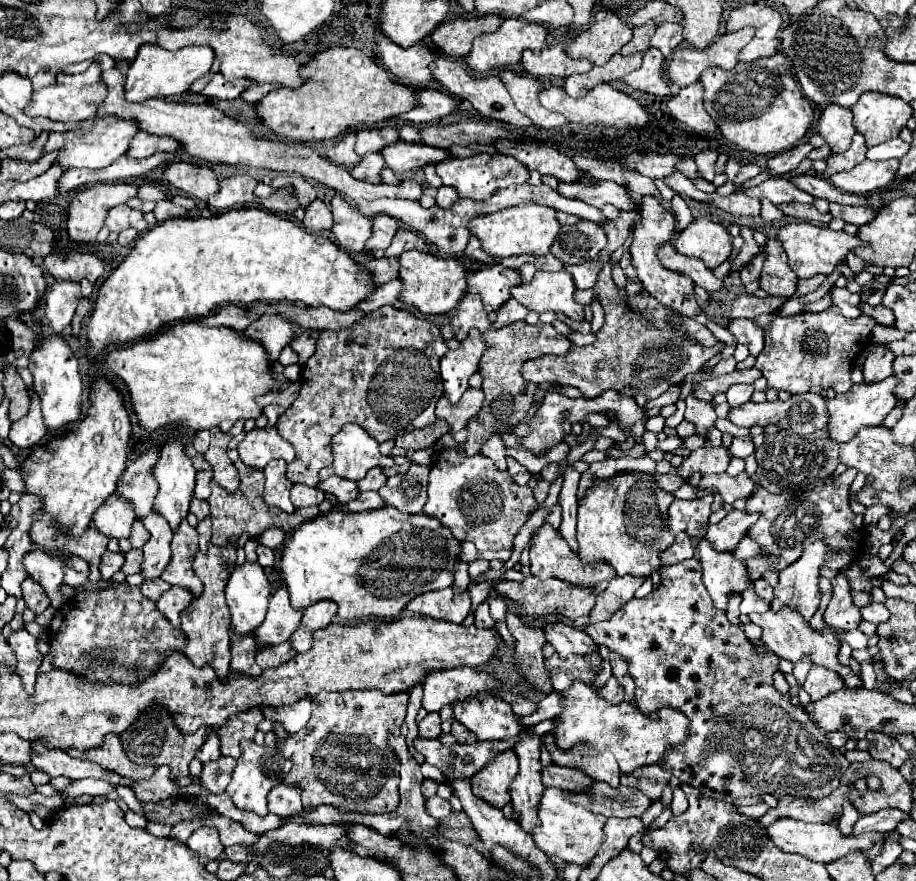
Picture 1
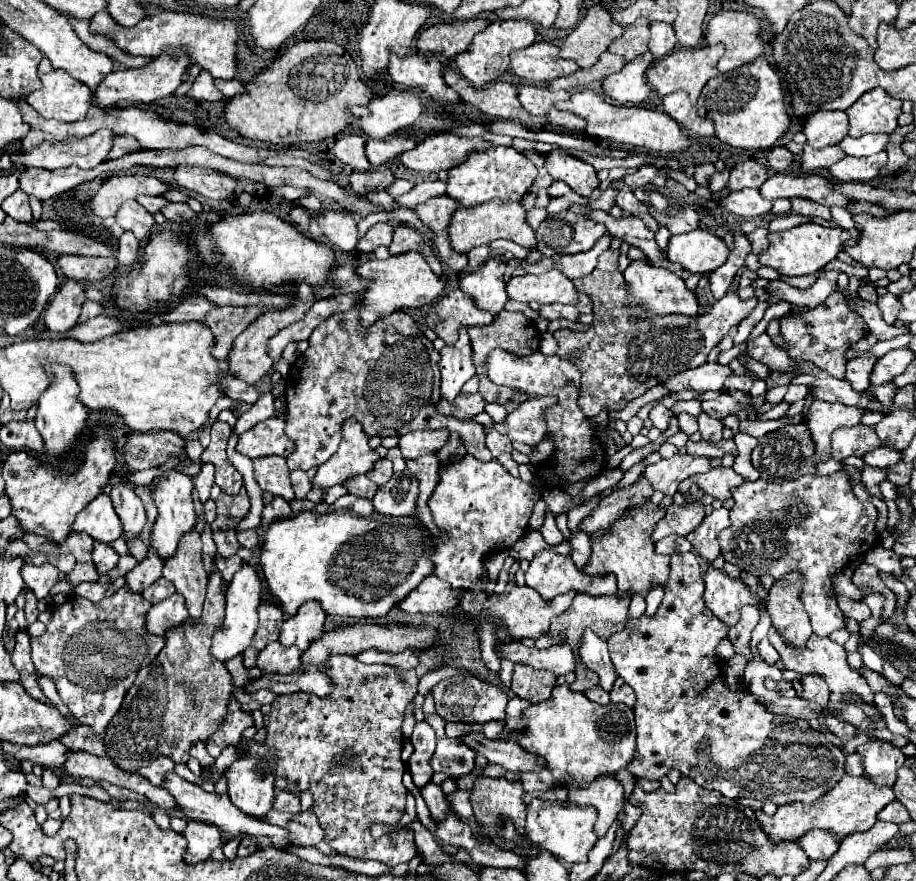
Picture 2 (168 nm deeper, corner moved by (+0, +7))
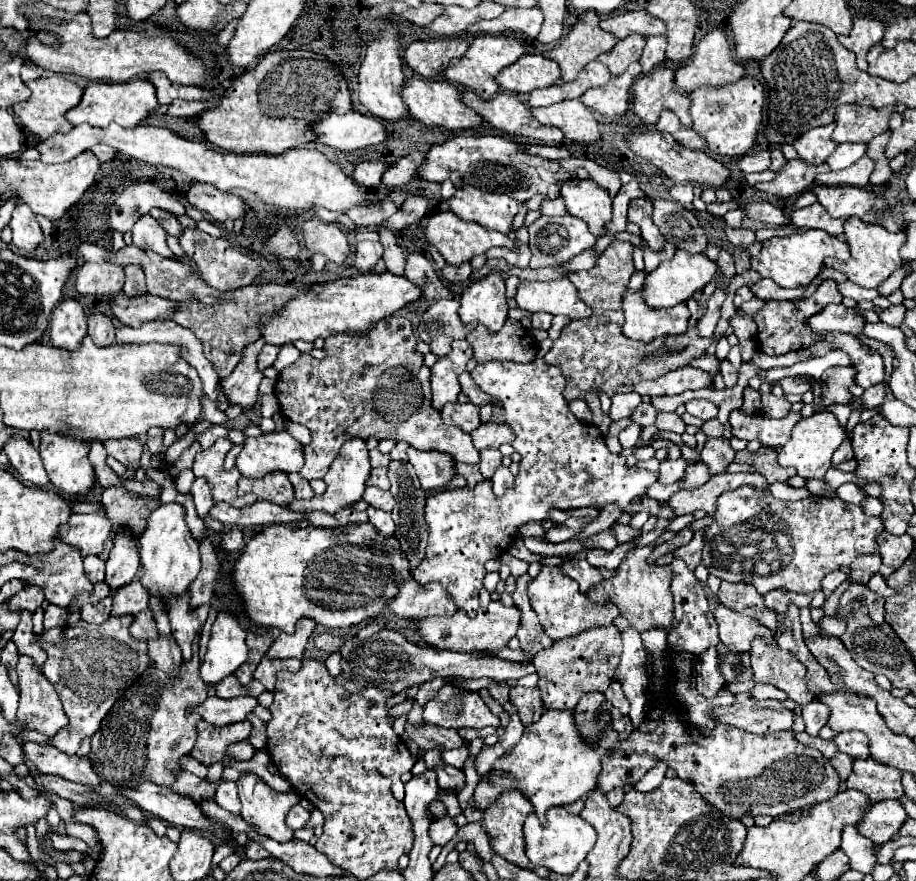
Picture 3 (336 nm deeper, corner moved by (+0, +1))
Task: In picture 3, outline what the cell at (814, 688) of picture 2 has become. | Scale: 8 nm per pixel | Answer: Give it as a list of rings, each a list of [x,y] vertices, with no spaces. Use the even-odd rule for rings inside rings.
[[[810,701],[810,703],[806,703],[804,707],[802,707],[802,719],[804,719],[804,723],[806,723],[806,733],[810,735],[810,737],[818,737],[818,731],[826,725],[826,721],[828,721],[828,715],[830,715],[830,709],[828,709],[828,705],[824,705],[822,701]]]

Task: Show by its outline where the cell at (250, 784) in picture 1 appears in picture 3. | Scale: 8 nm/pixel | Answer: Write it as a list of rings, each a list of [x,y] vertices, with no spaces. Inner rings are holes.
[[[246,773],[246,775],[242,775],[240,779],[238,779],[238,791],[240,791],[240,801],[242,801],[242,819],[248,823],[248,825],[252,825],[252,827],[256,827],[256,831],[258,831],[258,835],[264,835],[264,837],[270,837],[270,839],[274,839],[274,841],[278,841],[278,843],[286,843],[286,841],[294,841],[296,837],[294,837],[294,831],[286,825],[286,813],[290,811],[290,807],[292,805],[296,805],[296,803],[300,803],[303,801],[303,807],[307,810],[310,809],[310,802],[304,797],[298,797],[294,791],[290,791],[290,793],[278,793],[278,791],[274,791],[270,785],[266,785],[260,777],[256,777],[256,775],[252,775],[252,773]]]

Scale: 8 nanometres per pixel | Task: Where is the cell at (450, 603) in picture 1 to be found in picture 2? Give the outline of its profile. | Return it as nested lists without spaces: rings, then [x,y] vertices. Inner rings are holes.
[[[428,575],[398,607],[406,613],[448,613],[460,605],[460,599],[460,591],[452,589],[450,583]]]

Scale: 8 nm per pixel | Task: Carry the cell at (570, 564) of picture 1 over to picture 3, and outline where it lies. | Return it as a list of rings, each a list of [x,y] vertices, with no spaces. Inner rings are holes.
[[[544,565],[544,569],[540,571],[540,575],[536,579],[530,581],[528,585],[528,597],[530,597],[530,605],[536,611],[540,625],[544,627],[544,631],[548,633],[548,637],[552,641],[558,639],[566,639],[566,637],[576,637],[578,633],[592,629],[592,627],[606,627],[612,625],[614,619],[618,617],[618,609],[608,603],[608,605],[596,605],[592,603],[588,597],[582,597],[578,585],[574,579],[566,577],[560,567],[548,567]]]

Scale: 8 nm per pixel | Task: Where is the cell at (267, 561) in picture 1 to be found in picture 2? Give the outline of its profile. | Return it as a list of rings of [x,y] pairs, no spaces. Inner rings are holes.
[[[248,529],[248,531],[238,533],[238,543],[240,543],[242,547],[246,547],[246,549],[252,549],[252,551],[260,547],[260,539],[258,539],[258,535],[256,535],[254,529]]]

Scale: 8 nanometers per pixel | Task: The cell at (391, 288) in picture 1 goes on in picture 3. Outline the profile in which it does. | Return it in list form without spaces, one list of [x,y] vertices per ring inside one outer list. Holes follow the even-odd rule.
[[[264,345],[262,347],[262,351],[258,353],[258,369],[260,371],[264,371],[266,367],[270,367],[274,363],[274,359],[278,355],[278,349],[280,347],[276,347],[276,345]]]

